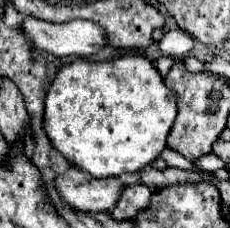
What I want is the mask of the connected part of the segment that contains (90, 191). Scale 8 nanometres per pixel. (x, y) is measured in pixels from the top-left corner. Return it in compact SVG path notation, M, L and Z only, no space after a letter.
M69 168L65 174L59 174L55 178L55 186L59 196L71 208L83 212L107 212L117 204L123 192L121 180L117 178L97 180L79 168Z

